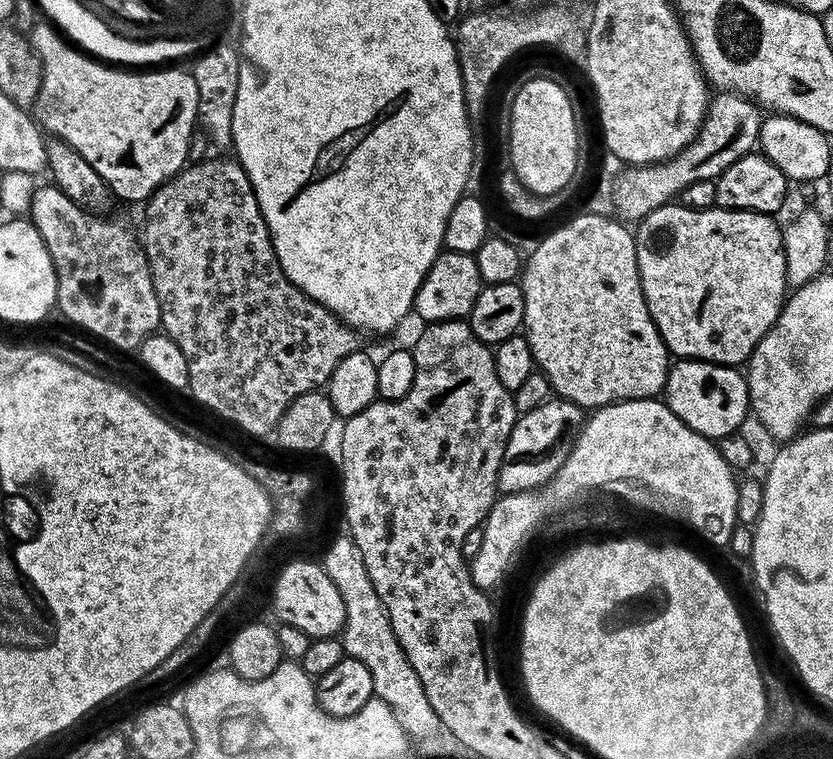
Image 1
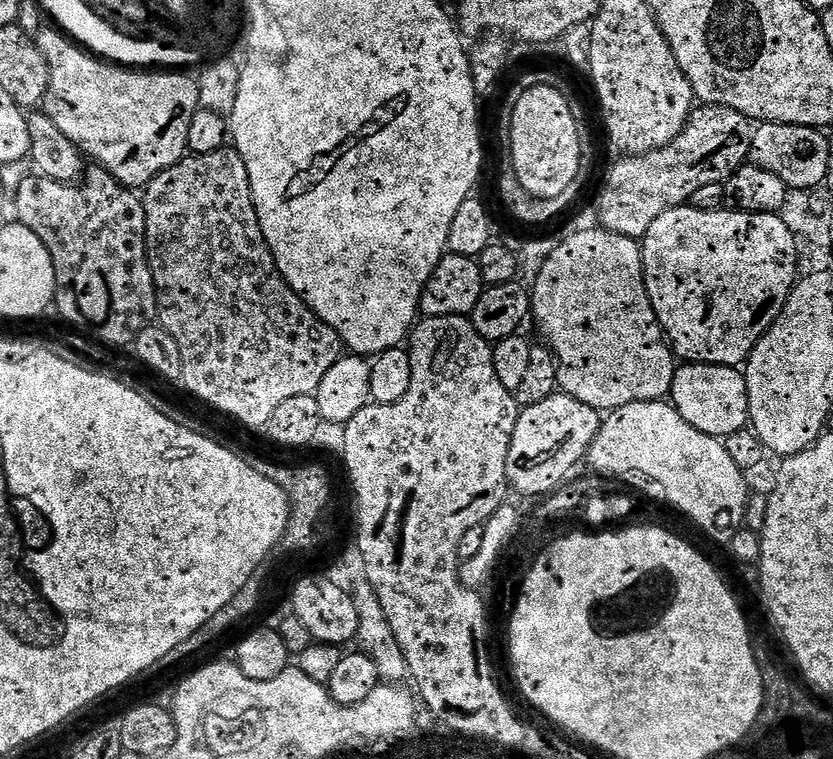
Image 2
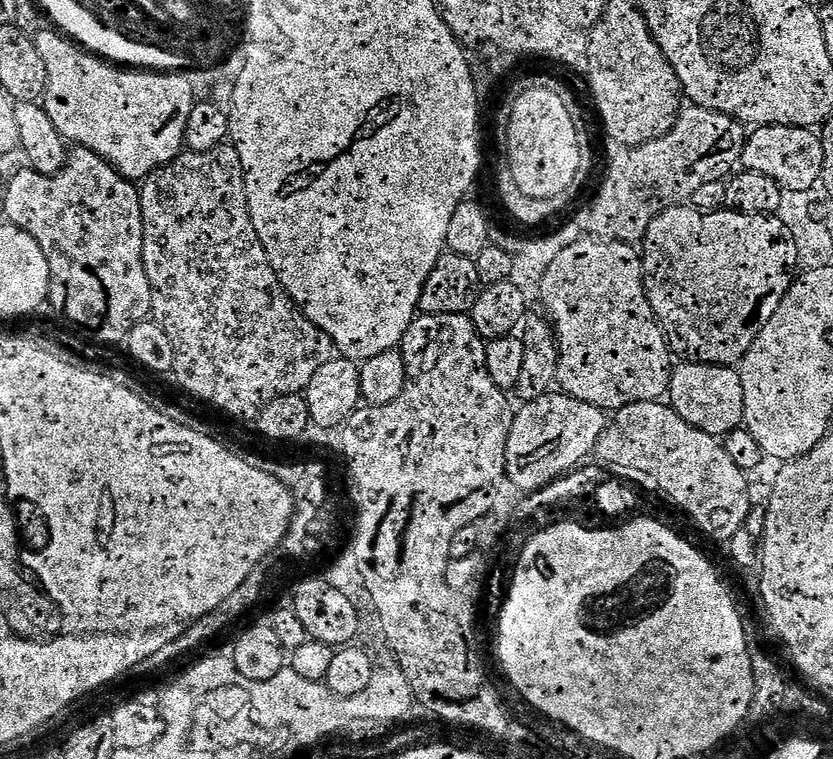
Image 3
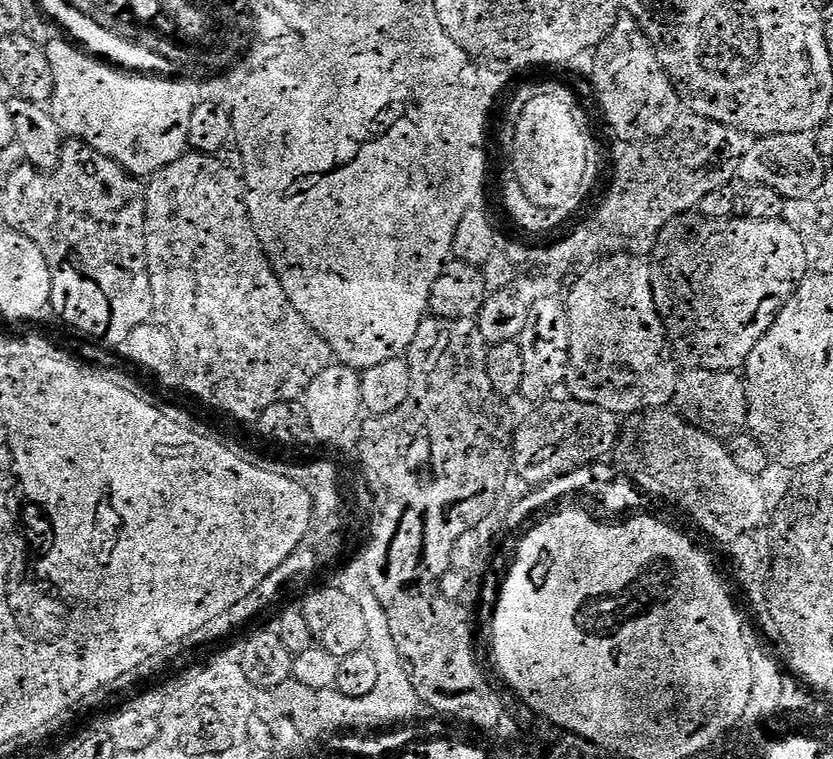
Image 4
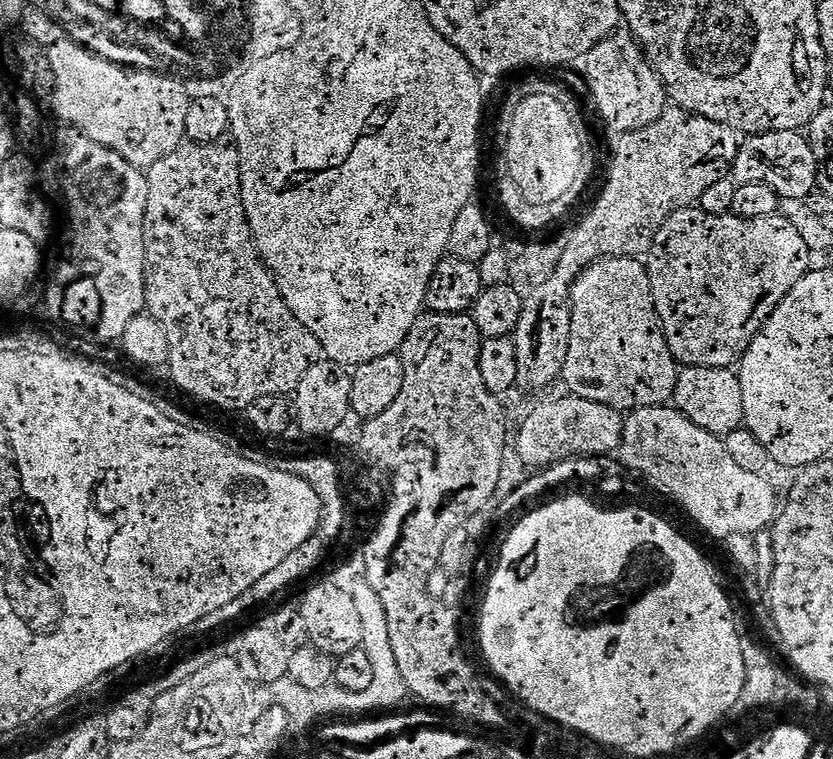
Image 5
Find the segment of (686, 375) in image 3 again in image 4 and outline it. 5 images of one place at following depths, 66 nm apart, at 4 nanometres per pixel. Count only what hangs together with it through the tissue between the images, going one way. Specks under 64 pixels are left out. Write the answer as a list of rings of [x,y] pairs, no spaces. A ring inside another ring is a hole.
[[[687,369],[681,375],[676,387],[674,404],[679,415],[689,424],[693,424],[698,431],[721,442],[728,442],[748,427],[748,391],[743,379],[736,372]]]

